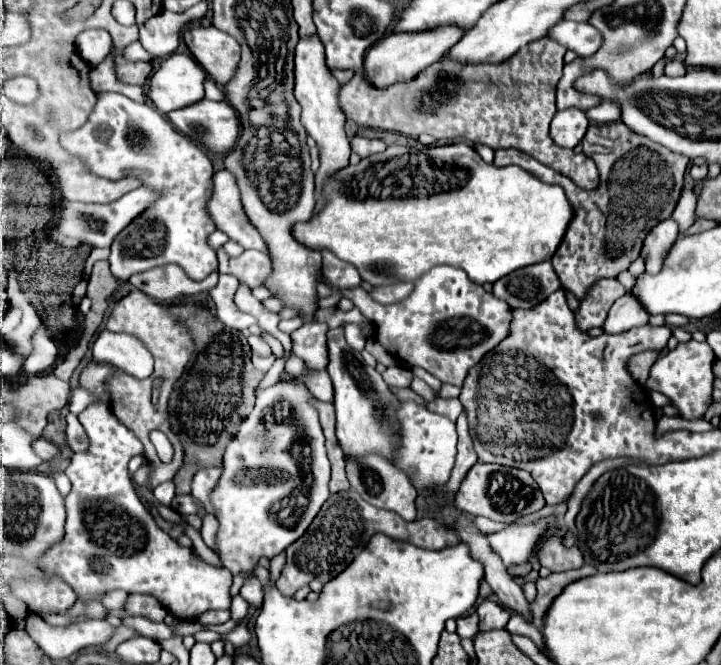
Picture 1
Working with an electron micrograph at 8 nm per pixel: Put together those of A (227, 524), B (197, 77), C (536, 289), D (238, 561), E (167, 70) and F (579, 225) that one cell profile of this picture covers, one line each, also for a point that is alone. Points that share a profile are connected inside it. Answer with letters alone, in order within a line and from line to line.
A D
B E
C
F

